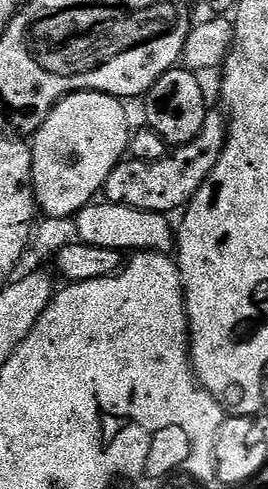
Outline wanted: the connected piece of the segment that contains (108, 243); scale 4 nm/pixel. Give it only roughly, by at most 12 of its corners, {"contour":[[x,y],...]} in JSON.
{"contour":[[108,202],[75,217],[76,239],[122,254],[172,253],[164,212]]}

